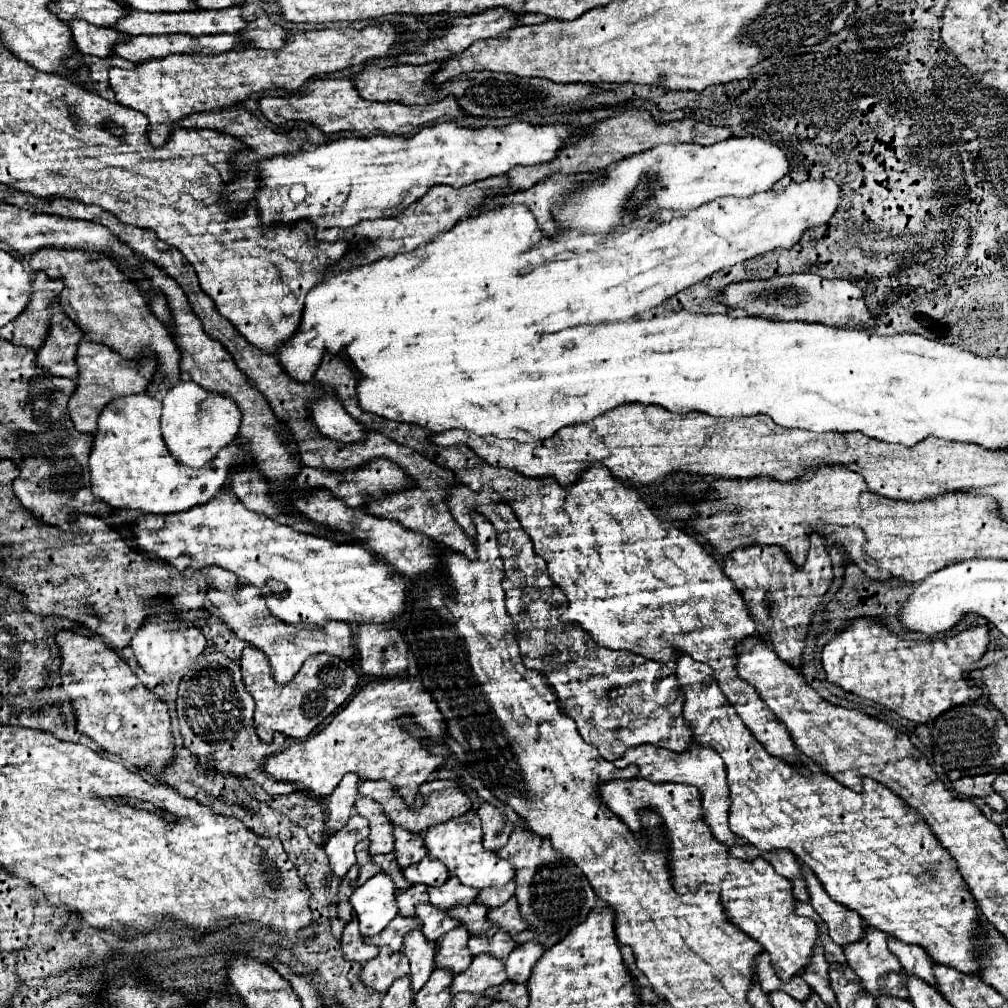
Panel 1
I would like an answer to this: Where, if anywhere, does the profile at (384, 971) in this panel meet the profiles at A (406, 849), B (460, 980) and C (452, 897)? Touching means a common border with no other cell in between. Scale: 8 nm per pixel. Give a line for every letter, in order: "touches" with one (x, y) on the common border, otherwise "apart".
A: apart
B: apart
C: apart

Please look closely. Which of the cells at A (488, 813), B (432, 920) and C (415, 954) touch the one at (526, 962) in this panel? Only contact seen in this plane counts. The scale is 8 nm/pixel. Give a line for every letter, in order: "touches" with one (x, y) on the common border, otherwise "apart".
A: apart
B: apart
C: apart

